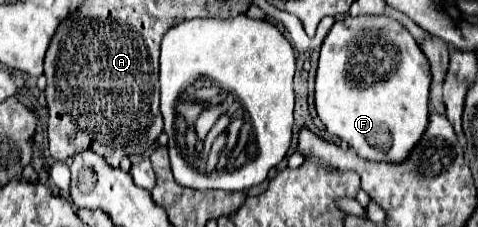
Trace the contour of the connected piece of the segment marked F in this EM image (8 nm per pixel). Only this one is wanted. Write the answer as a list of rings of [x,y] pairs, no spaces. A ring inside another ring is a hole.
[[[346,16],[336,20],[320,48],[316,70],[316,110],[326,130],[350,144],[368,160],[404,160],[416,146],[428,124],[430,64],[416,40],[392,18],[386,16]]]

